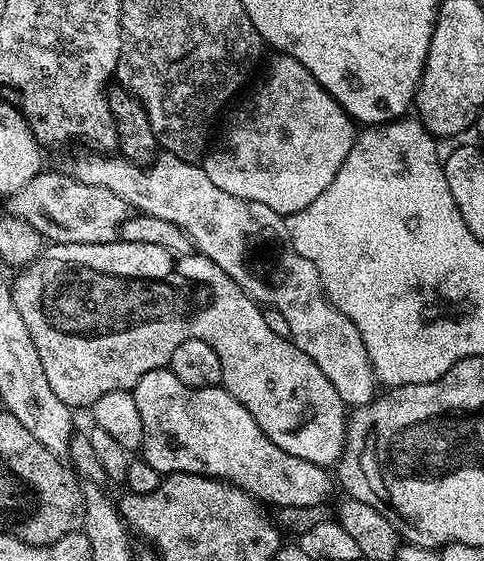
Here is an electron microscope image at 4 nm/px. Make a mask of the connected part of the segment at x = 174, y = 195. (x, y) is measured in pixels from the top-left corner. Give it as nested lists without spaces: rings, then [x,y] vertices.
[[[109,152],[89,153],[93,154],[81,154],[74,160],[71,167],[74,178],[83,184],[111,188],[111,192],[115,192],[131,208],[142,214],[159,216],[159,220],[171,220],[171,224],[179,224],[179,228],[183,228],[183,232],[187,232],[192,240],[196,253],[219,264],[219,268],[223,268],[223,272],[227,272],[227,276],[231,276],[231,280],[235,280],[235,284],[239,284],[239,288],[243,288],[243,292],[247,292],[247,296],[251,296],[254,302],[283,312],[283,317],[291,327],[289,337],[304,354],[315,360],[315,364],[319,364],[319,372],[323,372],[323,376],[331,380],[335,392],[339,392],[346,407],[366,406],[373,401],[378,393],[379,383],[367,356],[363,336],[359,336],[359,330],[355,328],[355,324],[351,324],[351,320],[347,320],[347,316],[343,316],[343,312],[330,304],[315,264],[311,264],[307,256],[299,256],[299,252],[295,252],[285,227],[286,219],[282,215],[266,206],[255,206],[242,198],[231,196],[231,192],[223,192],[223,188],[216,186],[211,181],[211,176],[207,176],[204,165],[188,162],[174,154],[161,152],[149,165],[136,166],[128,159]]]

